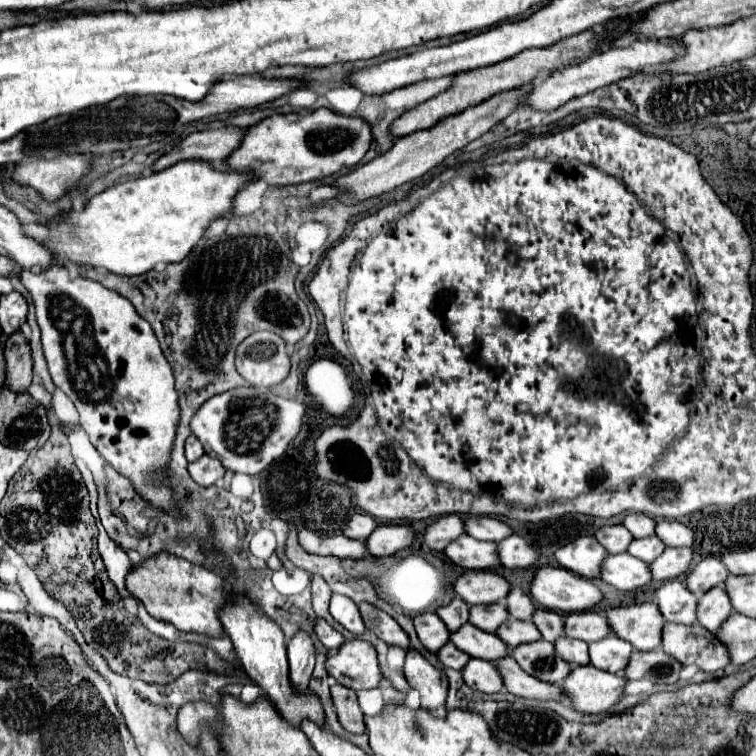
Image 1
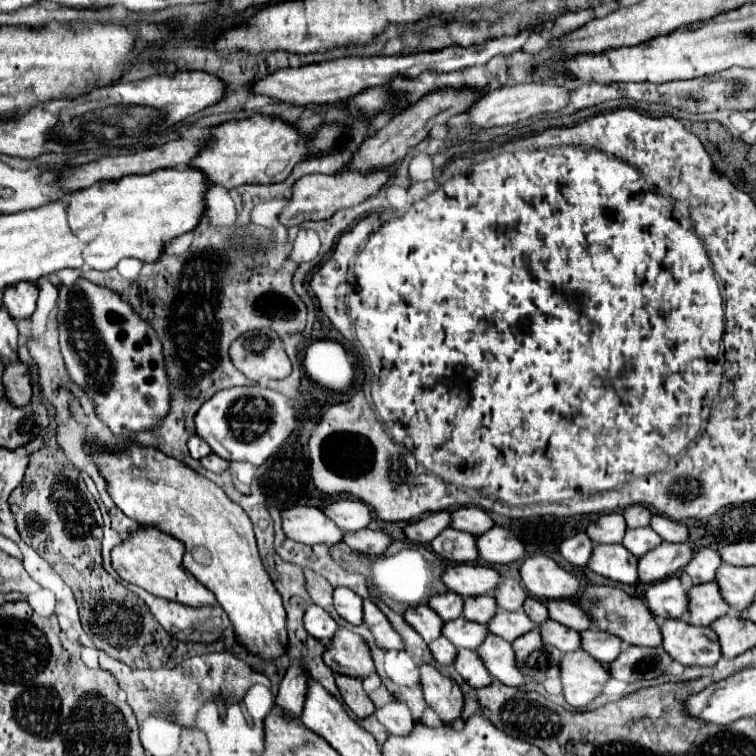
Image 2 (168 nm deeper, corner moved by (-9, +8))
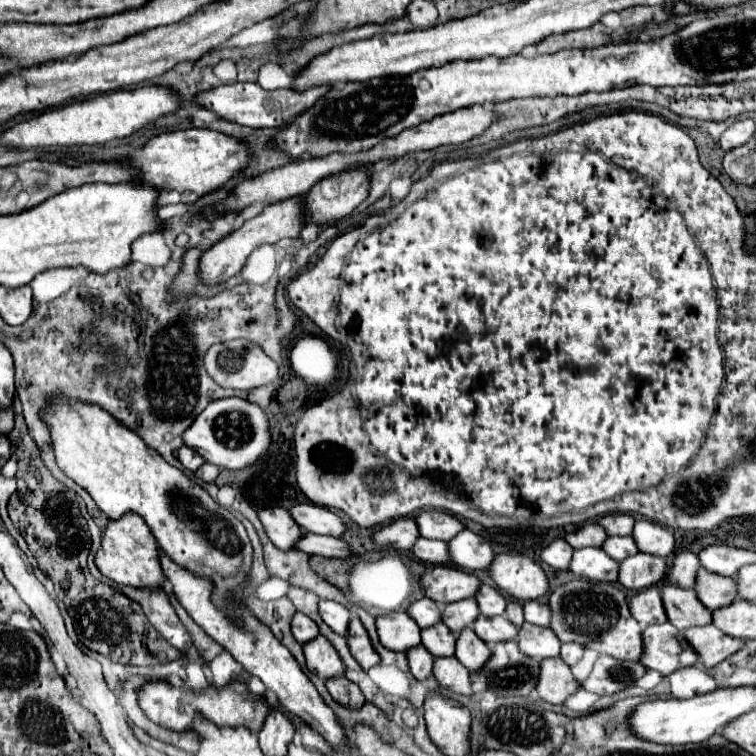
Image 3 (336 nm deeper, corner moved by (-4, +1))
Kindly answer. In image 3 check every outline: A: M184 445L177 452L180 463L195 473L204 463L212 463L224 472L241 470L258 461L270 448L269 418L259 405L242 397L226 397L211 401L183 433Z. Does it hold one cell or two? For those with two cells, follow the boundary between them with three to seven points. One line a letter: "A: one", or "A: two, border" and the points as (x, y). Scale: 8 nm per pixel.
A: two, border (184, 445), (195, 450), (205, 462)

